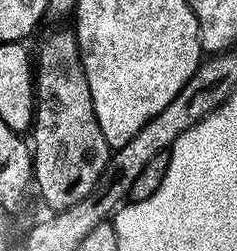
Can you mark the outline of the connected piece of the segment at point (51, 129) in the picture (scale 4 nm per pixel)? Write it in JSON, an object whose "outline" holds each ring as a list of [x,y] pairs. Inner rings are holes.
{"outline":[[[74,29],[55,30],[39,42],[33,54],[35,120],[33,135],[33,182],[52,211],[58,212],[85,200],[97,176],[105,168],[112,147],[101,136],[101,124],[93,112],[89,84],[79,63],[79,45]]]}

